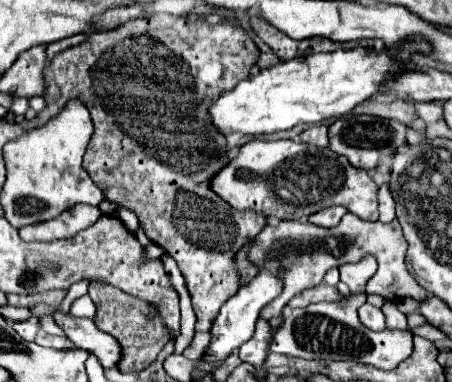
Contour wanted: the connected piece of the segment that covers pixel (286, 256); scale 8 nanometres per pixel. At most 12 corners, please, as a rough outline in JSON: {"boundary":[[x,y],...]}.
{"boundary":[[345,214],[335,228],[269,224],[249,258],[283,276],[261,310],[321,284],[329,268],[375,256],[367,294],[425,300],[397,220]]}

